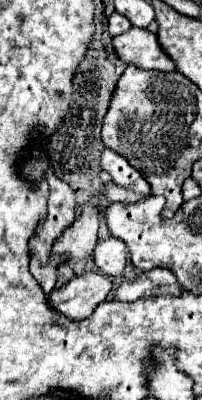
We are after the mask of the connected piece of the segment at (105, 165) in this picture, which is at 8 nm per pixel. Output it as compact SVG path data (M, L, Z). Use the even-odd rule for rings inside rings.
M103 150L101 168L111 174L111 180L115 184L143 196L151 194L151 186L145 182L145 178L141 178L141 174L137 174L137 170L133 170L133 166L129 166L129 162L125 162L123 156L113 154L111 150Z

